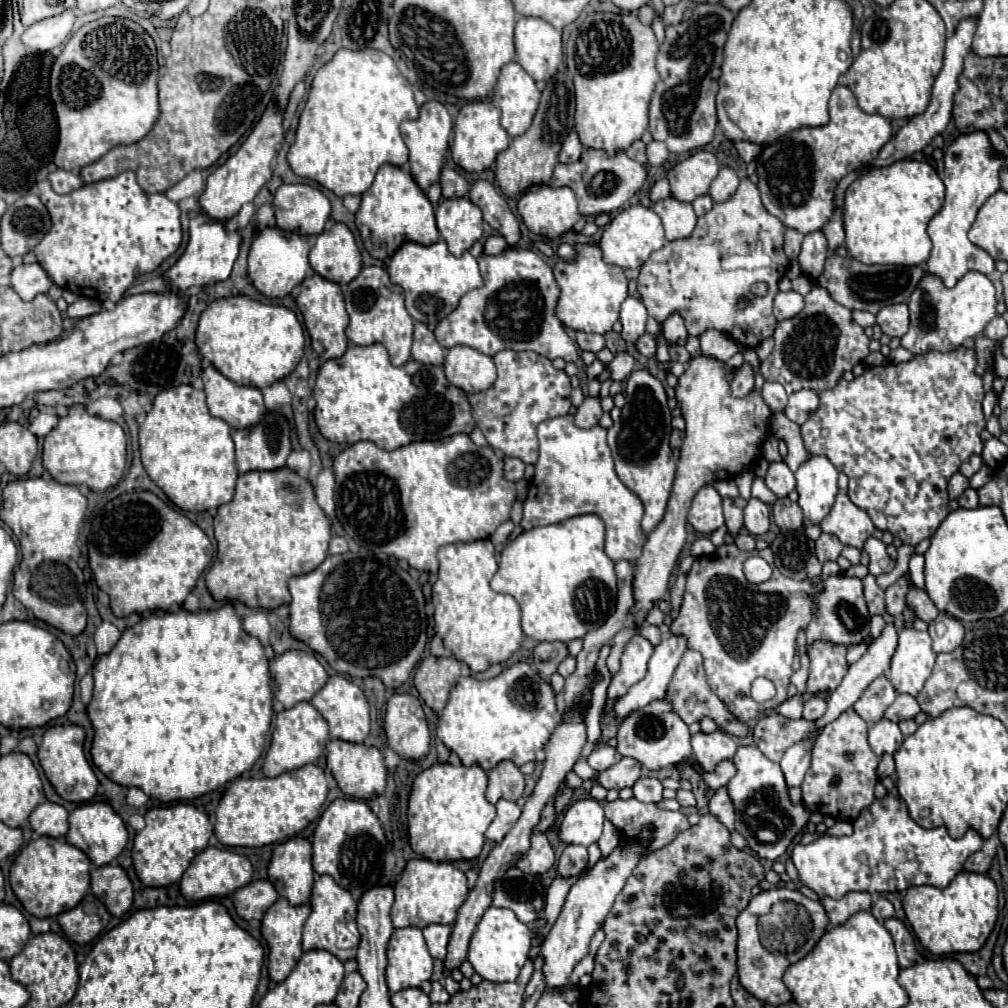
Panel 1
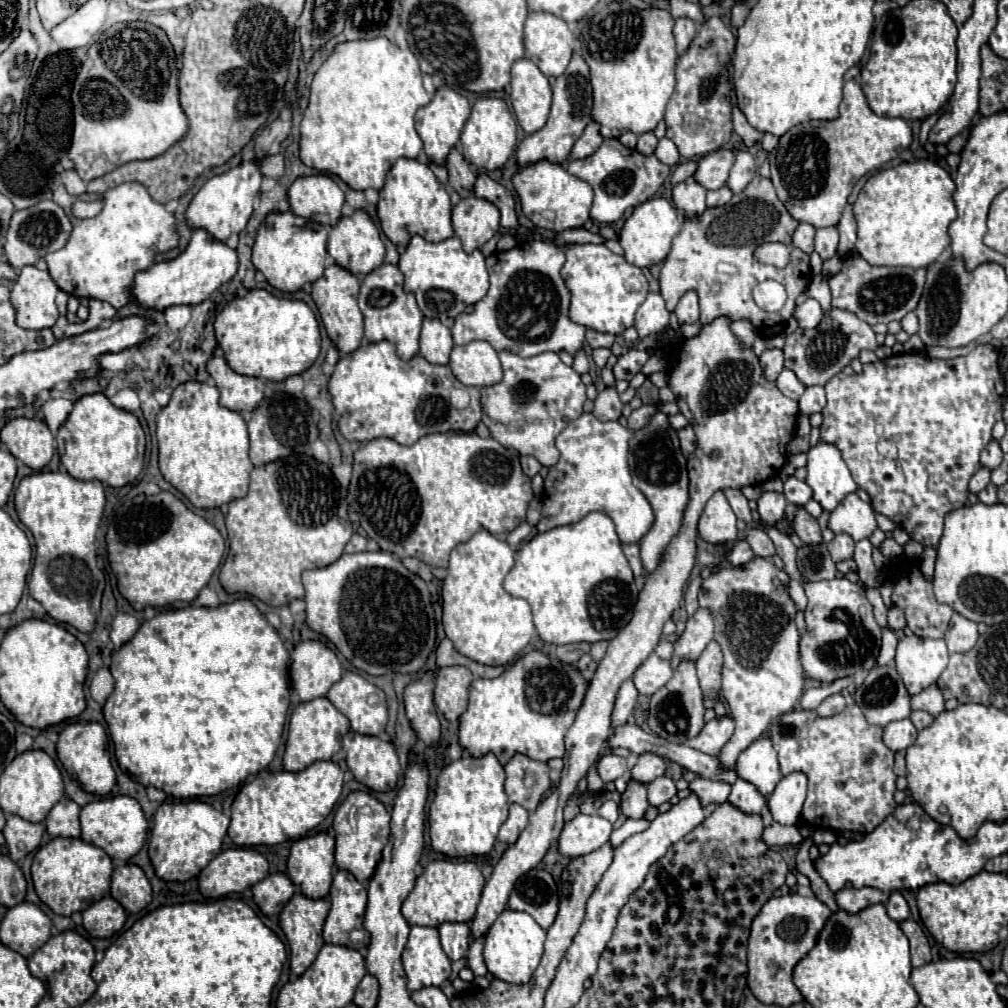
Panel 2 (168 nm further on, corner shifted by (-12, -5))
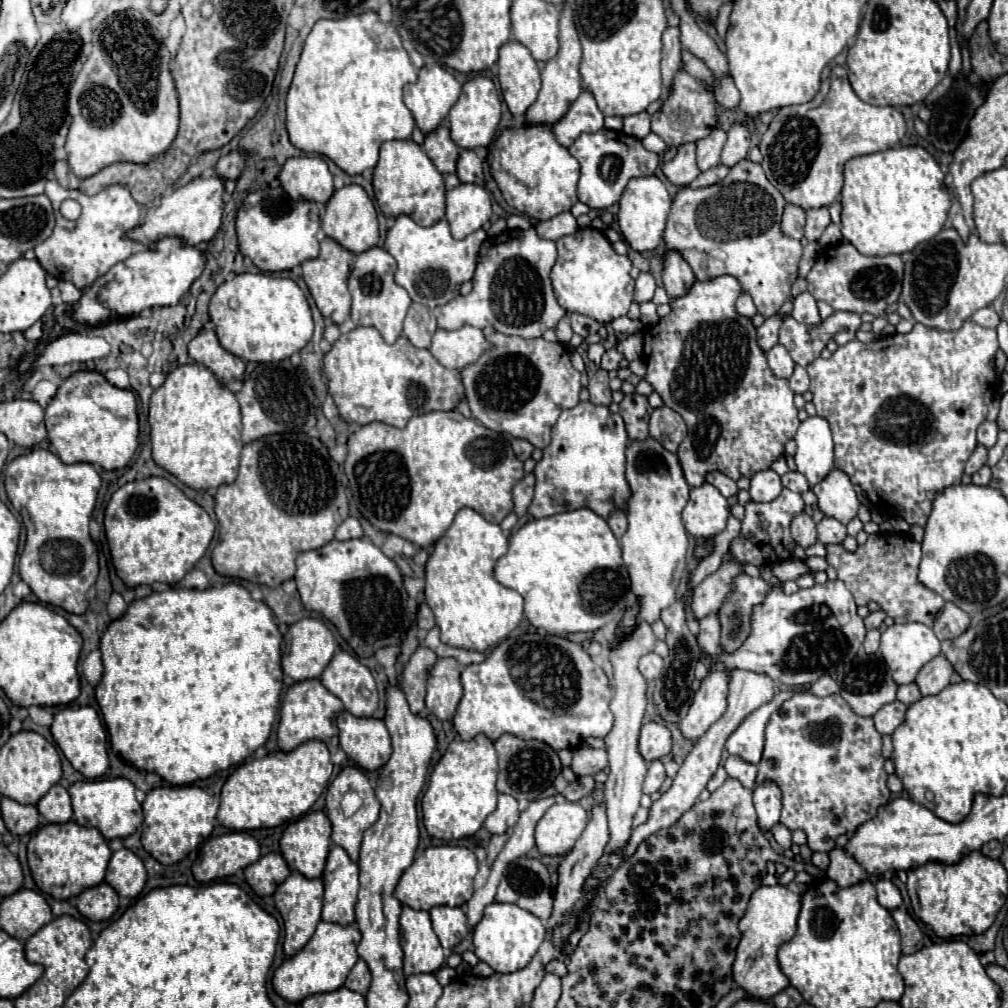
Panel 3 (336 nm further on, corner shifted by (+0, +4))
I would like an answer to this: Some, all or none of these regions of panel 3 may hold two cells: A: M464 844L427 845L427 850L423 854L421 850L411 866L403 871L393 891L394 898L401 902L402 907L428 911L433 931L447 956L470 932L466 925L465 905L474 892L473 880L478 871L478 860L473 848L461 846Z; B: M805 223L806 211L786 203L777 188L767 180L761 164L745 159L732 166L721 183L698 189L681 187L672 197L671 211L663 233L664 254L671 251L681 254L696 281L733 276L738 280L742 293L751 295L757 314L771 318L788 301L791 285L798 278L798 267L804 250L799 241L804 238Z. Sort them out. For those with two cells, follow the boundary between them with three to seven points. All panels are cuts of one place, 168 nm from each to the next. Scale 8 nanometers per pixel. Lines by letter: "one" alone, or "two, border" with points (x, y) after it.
A: two, border (464, 908), (461, 906), (436, 905), (428, 911)
B: two, border (786, 203), (779, 225), (780, 231), (784, 235), (798, 241)

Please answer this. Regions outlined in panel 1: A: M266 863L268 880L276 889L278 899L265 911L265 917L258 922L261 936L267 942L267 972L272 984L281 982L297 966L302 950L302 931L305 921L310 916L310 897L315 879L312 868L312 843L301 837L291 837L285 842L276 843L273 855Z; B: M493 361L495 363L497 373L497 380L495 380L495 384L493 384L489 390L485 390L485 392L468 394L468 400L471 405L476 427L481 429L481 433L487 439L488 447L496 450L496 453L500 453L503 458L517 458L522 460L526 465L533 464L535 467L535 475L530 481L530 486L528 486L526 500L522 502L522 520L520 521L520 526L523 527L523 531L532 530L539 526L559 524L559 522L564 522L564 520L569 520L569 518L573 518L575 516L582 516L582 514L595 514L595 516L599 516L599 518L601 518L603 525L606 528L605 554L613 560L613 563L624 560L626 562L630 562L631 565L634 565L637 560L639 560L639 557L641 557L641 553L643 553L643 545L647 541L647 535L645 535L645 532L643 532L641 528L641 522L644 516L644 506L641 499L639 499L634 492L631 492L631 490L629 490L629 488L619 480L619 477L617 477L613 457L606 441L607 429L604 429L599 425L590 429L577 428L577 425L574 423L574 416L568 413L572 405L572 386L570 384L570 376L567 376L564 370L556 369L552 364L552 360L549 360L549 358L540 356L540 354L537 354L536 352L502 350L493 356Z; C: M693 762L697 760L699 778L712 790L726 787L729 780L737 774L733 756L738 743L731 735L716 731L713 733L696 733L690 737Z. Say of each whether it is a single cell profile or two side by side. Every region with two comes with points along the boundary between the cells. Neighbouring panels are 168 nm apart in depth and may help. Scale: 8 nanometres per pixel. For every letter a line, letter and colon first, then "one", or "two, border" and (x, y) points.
A: two, border (278, 897), (284, 897), (292, 905), (309, 903)
B: two, border (567, 413), (545, 419), (536, 427), (537, 458), (533, 464)
C: two, border (731, 760), (722, 760), (710, 772), (699, 765), (697, 766)

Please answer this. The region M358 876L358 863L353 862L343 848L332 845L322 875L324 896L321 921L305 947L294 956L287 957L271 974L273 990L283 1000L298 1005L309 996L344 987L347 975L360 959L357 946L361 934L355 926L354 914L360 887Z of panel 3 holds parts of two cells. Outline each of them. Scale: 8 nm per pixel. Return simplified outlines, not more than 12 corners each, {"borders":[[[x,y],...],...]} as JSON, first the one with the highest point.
{"borders":[[[332,845],[322,875],[321,921],[355,925],[358,863]],[[320,921],[271,974],[298,1005],[344,987],[360,959],[355,925]]]}

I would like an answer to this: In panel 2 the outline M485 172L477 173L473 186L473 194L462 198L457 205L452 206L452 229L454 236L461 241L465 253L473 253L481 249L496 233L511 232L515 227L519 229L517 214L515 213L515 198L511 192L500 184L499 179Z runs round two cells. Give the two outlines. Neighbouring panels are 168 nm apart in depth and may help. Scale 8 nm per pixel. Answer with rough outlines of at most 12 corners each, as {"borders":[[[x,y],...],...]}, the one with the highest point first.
{"borders":[[[477,173],[473,194],[500,211],[507,232],[519,229],[515,198],[499,179]],[[472,194],[452,206],[465,253],[503,231],[500,211]]]}

